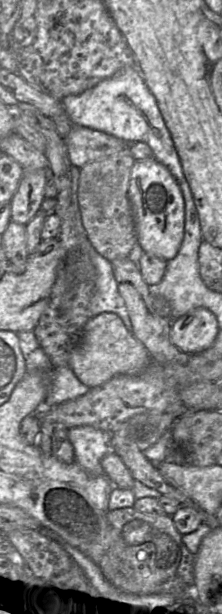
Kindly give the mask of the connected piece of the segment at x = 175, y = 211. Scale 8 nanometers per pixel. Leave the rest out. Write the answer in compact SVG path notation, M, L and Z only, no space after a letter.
M155 158L135 162L131 170L128 198L132 206L137 243L143 252L169 261L182 244L185 224L185 205L181 189L164 165Z

